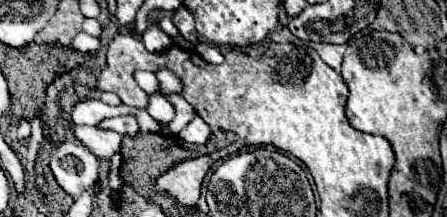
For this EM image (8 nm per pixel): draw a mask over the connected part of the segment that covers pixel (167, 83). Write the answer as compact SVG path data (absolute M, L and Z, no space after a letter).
M161 69L161 71L157 71L155 75L159 77L163 91L175 91L175 93L181 93L181 87L183 87L183 85L181 85L179 77L175 77L175 73L171 73L171 71L167 71L167 69Z

